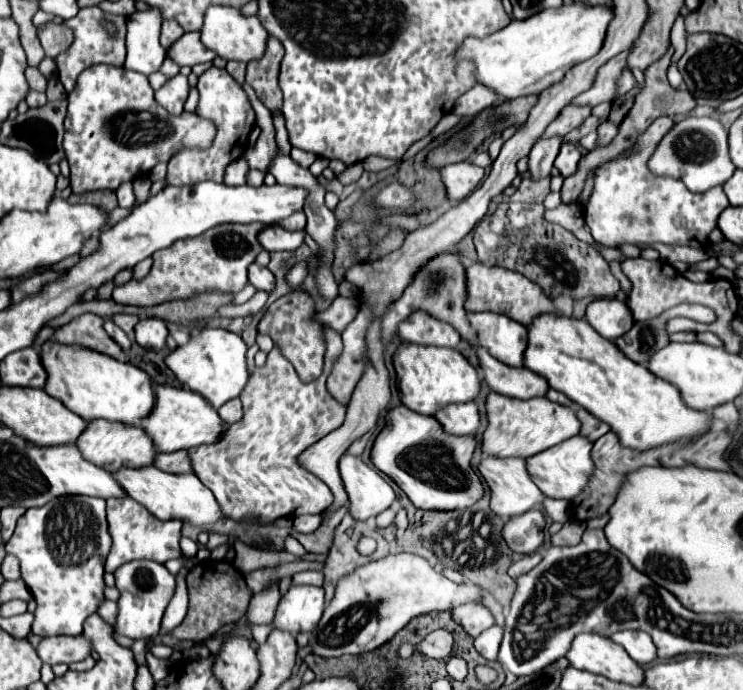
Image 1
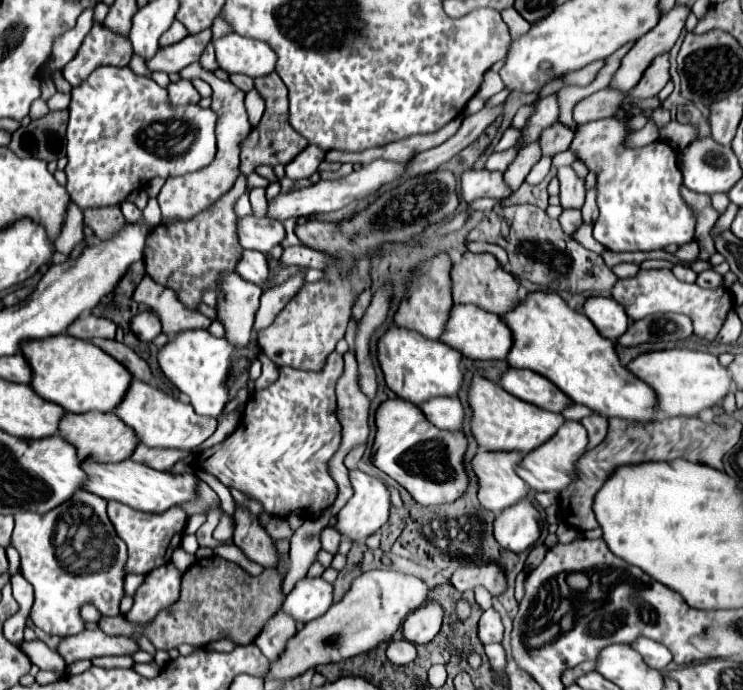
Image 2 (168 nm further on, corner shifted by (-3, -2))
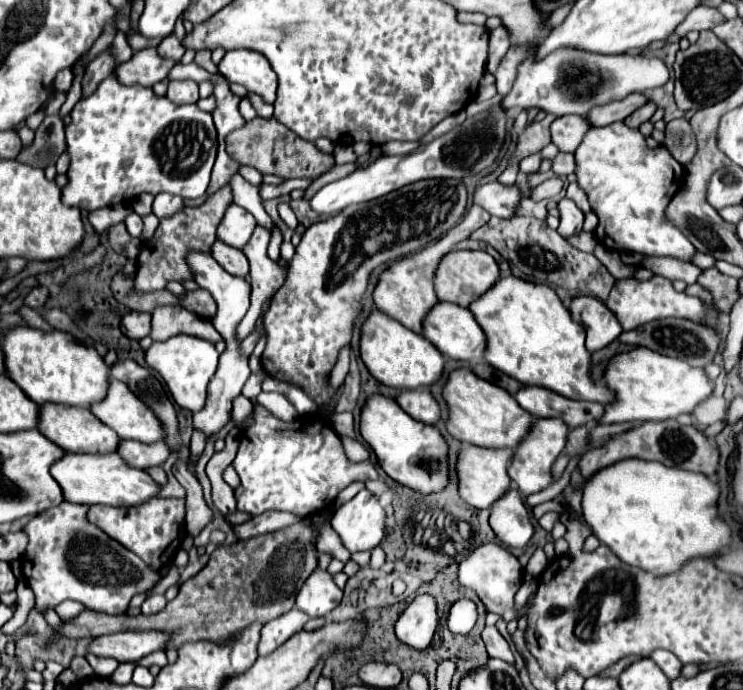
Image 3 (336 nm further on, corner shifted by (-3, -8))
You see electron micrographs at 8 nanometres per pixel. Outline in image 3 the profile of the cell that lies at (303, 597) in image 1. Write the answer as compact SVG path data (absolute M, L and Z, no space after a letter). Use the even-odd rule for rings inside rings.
M316 569L296 597L296 607L310 617L326 617L342 601L342 589L328 571Z

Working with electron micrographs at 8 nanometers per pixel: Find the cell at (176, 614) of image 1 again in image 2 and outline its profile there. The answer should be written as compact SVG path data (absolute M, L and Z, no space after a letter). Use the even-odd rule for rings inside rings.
M108 501L108 517L120 535L120 539L128 547L128 563L126 563L126 575L146 575L148 571L168 563L172 559L172 553L180 547L180 539L184 535L186 527L186 513L182 507L172 507L164 513L144 513L144 511L132 511L132 507L124 507L122 503Z

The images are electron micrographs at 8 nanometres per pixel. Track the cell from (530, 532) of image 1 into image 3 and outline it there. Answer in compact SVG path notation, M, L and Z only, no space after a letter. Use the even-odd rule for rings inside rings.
M514 487L508 489L504 499L492 505L490 527L508 547L524 547L534 535L530 513Z

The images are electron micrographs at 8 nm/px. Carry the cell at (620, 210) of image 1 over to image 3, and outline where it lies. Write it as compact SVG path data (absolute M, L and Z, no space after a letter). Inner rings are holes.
M612 123L608 127L592 127L574 155L578 183L600 219L600 243L618 251L622 247L624 251L642 255L692 261L696 249L666 221L666 207L682 185L684 167L664 147L650 149L638 129L630 129L624 123Z

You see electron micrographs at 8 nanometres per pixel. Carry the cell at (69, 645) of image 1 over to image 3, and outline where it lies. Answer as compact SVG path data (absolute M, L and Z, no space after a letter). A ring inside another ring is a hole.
M122 631L96 637L88 651L98 657L112 657L120 663L138 661L152 651L164 651L168 645L168 633L160 631Z

